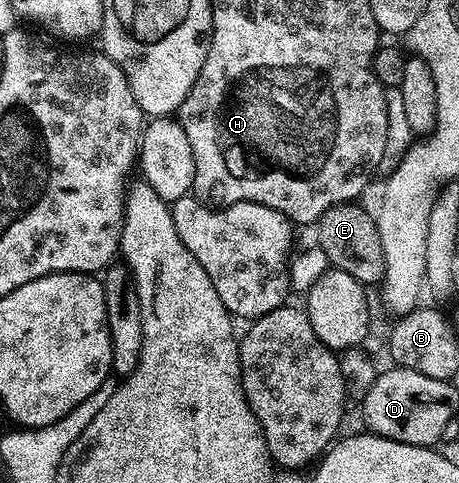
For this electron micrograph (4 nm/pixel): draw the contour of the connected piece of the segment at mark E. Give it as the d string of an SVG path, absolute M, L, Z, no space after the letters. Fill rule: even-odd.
M358 204L333 206L320 216L316 223L318 229L317 245L324 252L327 263L340 272L348 272L357 282L363 284L381 283L386 276L386 261L382 237L373 213L361 210Z

